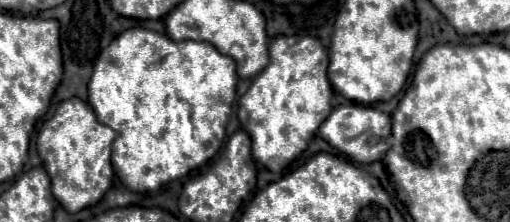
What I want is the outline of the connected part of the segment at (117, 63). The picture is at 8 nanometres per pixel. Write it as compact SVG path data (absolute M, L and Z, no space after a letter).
M135 27L135 29L127 29L125 33L121 33L117 39L111 41L109 47L105 47L101 51L101 55L97 56L93 66L93 75L88 84L88 102L97 113L97 119L111 127L117 133L117 139L113 143L113 155L111 155L111 163L113 163L113 171L115 175L121 179L121 183L131 189L131 191L157 191L161 185L185 177L189 171L203 167L211 157L215 157L215 153L219 151L223 139L225 139L225 125L231 113L231 103L235 99L235 85L237 85L237 73L235 73L235 61L223 53L219 53L215 47L211 47L209 43L201 43L201 41L173 41L167 35L161 35L157 31L149 31L143 27Z

